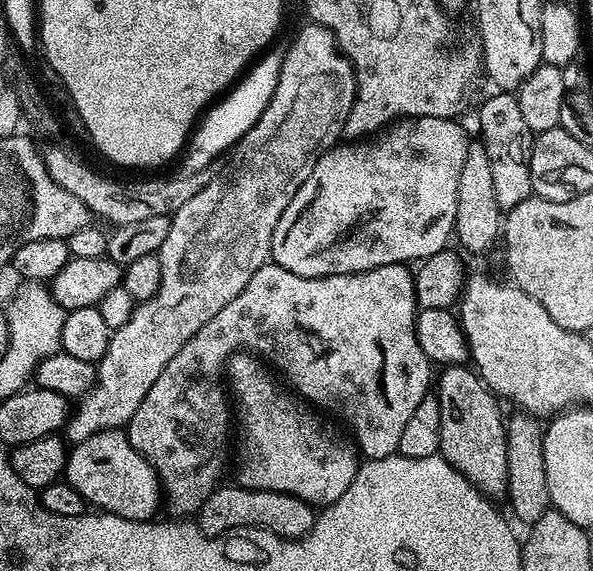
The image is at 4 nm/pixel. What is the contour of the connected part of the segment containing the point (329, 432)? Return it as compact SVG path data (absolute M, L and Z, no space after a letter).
M236 353L227 360L225 364L225 379L231 382L231 391L235 394L235 403L239 406L239 415L237 411L237 427L239 423L239 468L236 469L235 475L238 486L249 490L273 490L277 493L289 494L301 501L308 503L315 509L322 509L329 506L333 501L337 501L337 497L341 497L341 493L345 493L345 489L349 489L349 485L353 481L353 477L359 471L361 462L360 456L357 454L356 448L350 442L347 443L326 423L328 420L310 403L304 401L294 390L288 389L286 386L279 387L280 380L276 378L270 370L265 366L262 358L256 357L251 353Z

